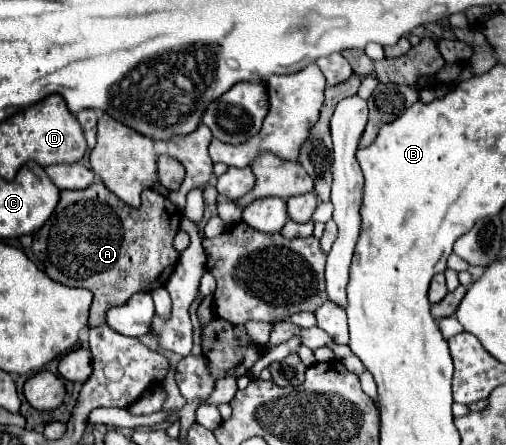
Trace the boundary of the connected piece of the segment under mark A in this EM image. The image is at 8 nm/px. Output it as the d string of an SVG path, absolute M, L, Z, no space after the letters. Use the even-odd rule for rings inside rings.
M101 181L89 185L81 191L61 191L61 201L51 215L51 219L33 235L33 255L45 265L45 273L67 287L85 287L93 293L93 303L89 311L89 327L105 325L105 313L111 307L123 305L131 295L139 291L153 291L165 287L175 263L181 253L173 247L175 233L179 231L181 213L179 209L161 193L145 189L141 193L141 207L131 209L119 197L115 197Z

